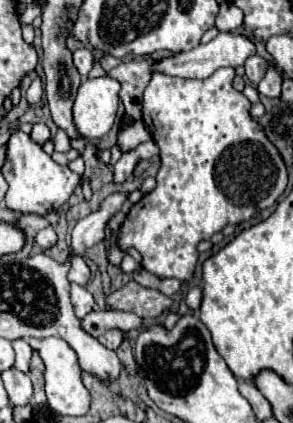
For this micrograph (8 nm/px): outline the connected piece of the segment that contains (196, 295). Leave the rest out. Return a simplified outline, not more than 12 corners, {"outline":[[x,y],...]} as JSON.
{"outline":[[191,287],[187,297],[187,305],[193,311],[199,309],[203,299],[201,287]]}

